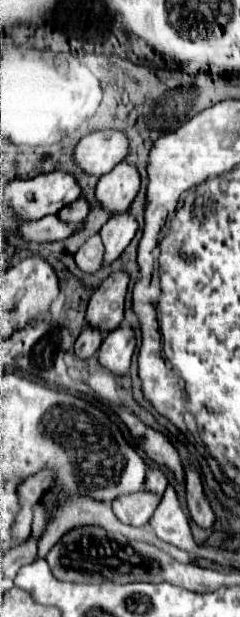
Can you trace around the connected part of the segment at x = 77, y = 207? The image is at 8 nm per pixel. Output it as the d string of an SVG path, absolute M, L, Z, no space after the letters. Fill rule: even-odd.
M78 198L76 202L72 202L70 206L64 206L58 212L58 216L66 222L82 222L88 214L90 214L90 204L86 198Z

